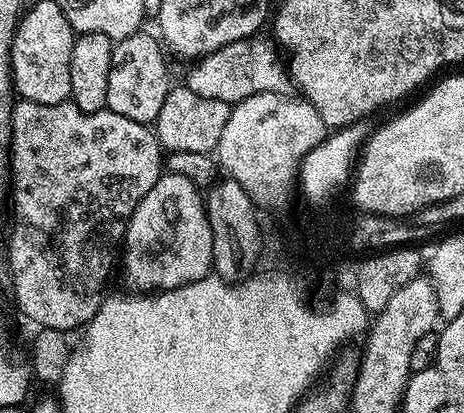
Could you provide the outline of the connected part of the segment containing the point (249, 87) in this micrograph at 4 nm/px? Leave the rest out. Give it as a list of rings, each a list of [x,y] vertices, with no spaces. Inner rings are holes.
[[[265,34],[248,36],[239,42],[231,42],[219,50],[200,57],[188,67],[189,73],[183,80],[184,87],[195,90],[195,94],[203,98],[221,100],[230,106],[260,92],[288,93],[291,88],[289,73],[279,55],[279,49],[276,43]]]

